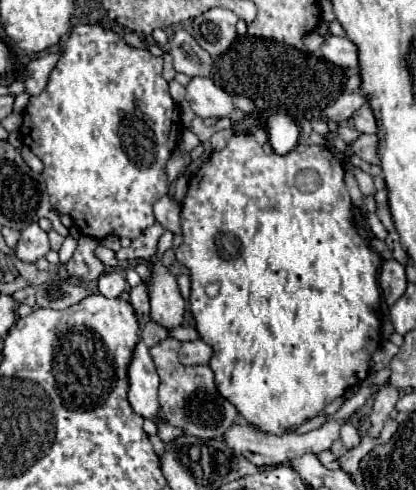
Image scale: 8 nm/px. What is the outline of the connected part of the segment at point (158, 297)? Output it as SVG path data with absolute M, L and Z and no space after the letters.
M161 262L153 266L153 282L149 284L149 294L153 322L161 324L167 330L173 330L183 324L185 300L179 294L175 276L171 276Z

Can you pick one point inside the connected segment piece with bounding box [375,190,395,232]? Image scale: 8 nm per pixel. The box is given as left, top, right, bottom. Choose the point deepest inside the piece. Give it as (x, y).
(383, 212)

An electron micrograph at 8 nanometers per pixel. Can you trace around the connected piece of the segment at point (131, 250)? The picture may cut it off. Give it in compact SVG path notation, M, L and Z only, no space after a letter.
M153 224L139 238L135 238L129 248L121 248L117 252L117 258L119 260L133 260L133 258L135 260L143 260L143 258L147 260L147 258L155 256L157 254L157 242L159 242L161 234L163 234L161 224Z

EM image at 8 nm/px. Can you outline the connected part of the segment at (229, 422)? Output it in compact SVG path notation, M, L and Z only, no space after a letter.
M165 338L159 346L151 348L151 358L161 376L159 402L163 420L171 426L183 430L185 436L195 436L201 440L211 440L223 436L237 420L237 408L225 400L217 386L213 384L213 370L209 366L183 366L177 358L181 342L177 338Z

